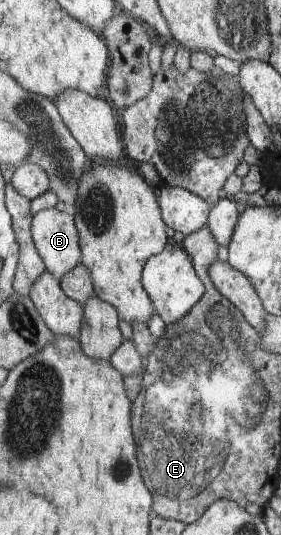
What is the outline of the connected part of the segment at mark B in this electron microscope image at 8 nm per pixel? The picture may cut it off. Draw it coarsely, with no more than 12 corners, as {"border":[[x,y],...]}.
{"border":[[34,213],[32,236],[58,280],[81,263],[73,214]]}

